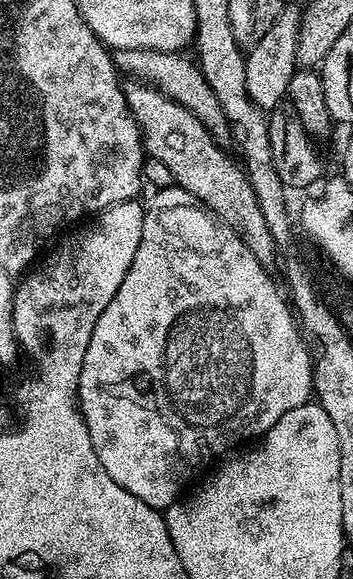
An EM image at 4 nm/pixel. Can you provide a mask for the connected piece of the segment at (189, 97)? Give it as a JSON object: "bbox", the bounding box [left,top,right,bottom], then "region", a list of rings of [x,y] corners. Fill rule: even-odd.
{"bbox":[113,47,229,141],"region":[[[150,47],[149,49],[115,51],[113,58],[116,68],[124,76],[131,75],[127,77],[156,87],[169,98],[185,105],[185,109],[189,109],[189,113],[193,113],[193,117],[197,117],[197,121],[204,123],[216,140],[223,141],[223,138],[226,140],[229,128],[225,113],[221,109],[221,101],[217,101],[217,93],[213,93],[213,89],[209,89],[209,81],[205,81],[198,62],[191,57],[186,59],[185,56],[186,54],[174,51],[155,51]]]}

